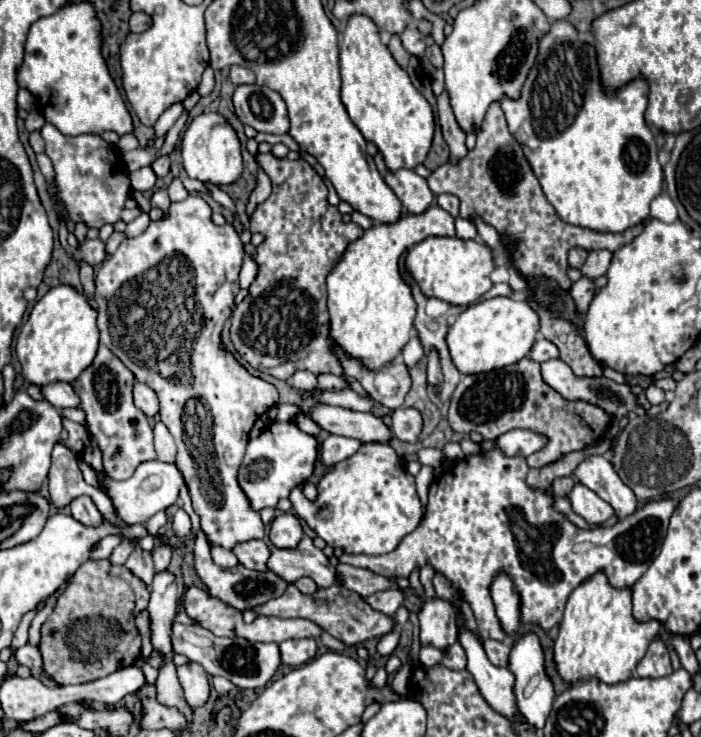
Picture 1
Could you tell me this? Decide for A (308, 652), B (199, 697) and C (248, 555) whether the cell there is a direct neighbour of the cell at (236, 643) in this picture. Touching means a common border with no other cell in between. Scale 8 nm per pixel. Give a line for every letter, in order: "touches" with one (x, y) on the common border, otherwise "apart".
A: touches (280, 654)
B: touches (201, 666)
C: apart

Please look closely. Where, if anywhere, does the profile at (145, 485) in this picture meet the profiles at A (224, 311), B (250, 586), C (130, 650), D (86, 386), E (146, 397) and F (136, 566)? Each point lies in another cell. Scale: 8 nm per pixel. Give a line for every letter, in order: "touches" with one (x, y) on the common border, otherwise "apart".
A: touches (180, 473)
B: touches (179, 492)
C: apart
D: touches (104, 466)
E: apart
F: apart

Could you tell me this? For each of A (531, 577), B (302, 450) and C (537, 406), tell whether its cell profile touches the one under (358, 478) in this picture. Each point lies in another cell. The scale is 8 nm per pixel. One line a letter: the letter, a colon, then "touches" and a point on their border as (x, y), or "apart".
A: touches (389, 551)
B: touches (292, 488)
C: apart

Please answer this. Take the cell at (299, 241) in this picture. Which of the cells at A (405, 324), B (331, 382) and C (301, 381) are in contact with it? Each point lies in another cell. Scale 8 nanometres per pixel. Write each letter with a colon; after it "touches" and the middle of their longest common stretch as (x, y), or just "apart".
A: touches (325, 285)
B: touches (330, 372)
C: touches (302, 369)

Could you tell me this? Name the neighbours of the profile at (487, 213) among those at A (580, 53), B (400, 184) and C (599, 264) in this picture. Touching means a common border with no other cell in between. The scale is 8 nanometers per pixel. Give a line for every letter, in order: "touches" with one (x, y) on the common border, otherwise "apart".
A: touches (542, 190)
B: touches (430, 187)
C: touches (601, 249)

